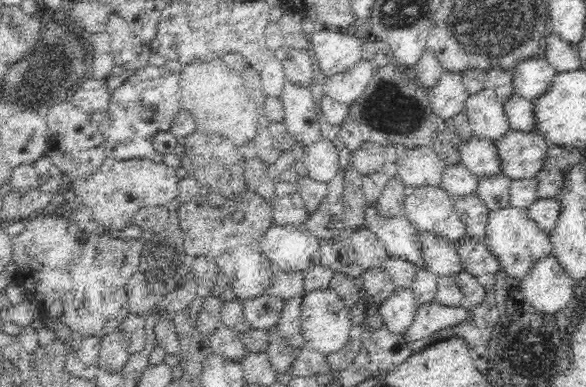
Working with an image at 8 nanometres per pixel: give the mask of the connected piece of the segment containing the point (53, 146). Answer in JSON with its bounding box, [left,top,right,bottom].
[46,99,107,181]

